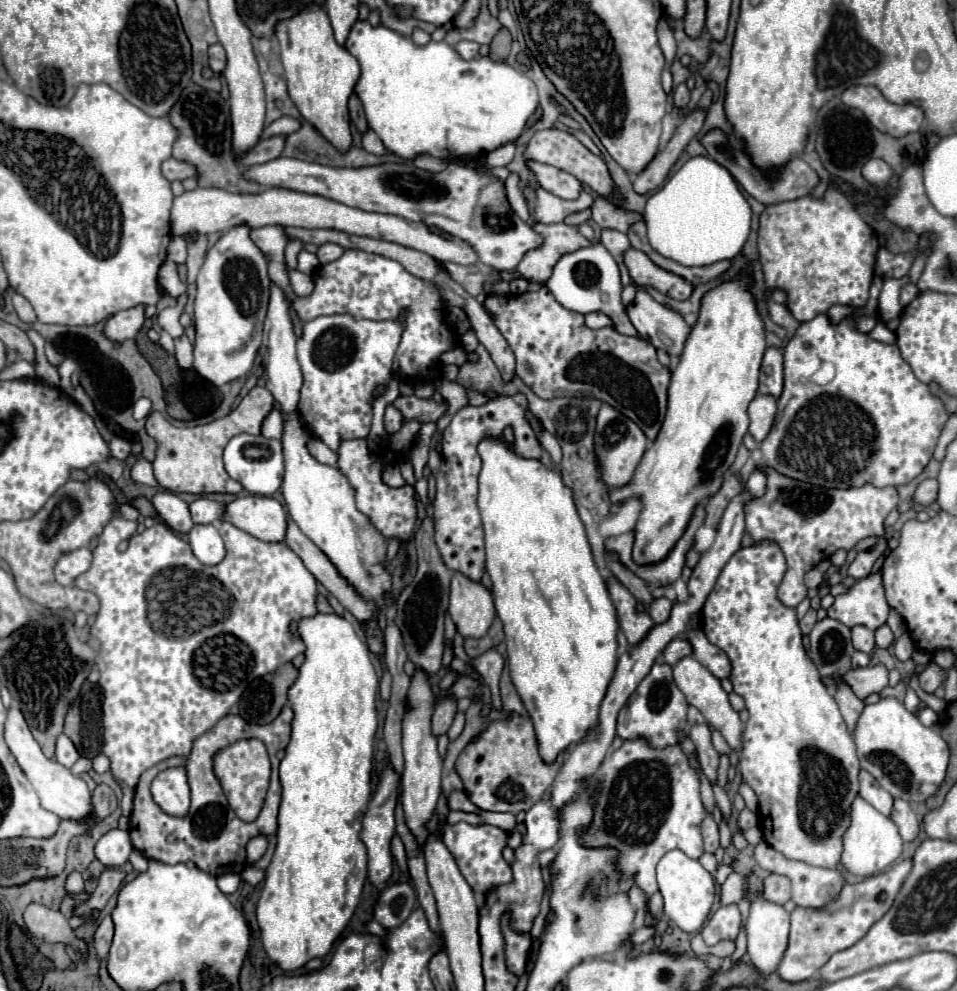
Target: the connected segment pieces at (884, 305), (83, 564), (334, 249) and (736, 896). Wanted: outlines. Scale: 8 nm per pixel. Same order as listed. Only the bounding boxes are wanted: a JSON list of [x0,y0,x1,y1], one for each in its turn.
[[879,275,909,321],[55,547,93,585],[317,243,343,265],[719,875,743,905]]

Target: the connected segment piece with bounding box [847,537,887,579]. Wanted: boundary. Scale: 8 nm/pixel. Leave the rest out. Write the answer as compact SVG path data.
M881 537L877 545L873 545L873 547L867 549L867 551L861 551L861 553L855 557L855 561L853 561L853 563L849 565L849 569L847 569L847 575L849 575L849 577L855 577L855 579L867 577L867 575L871 573L871 569L873 569L873 563L877 561L877 557L879 557L885 549L887 549L887 543L885 543L885 539Z

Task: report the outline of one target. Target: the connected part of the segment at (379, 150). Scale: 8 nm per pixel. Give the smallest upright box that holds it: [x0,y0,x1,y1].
[363,129,387,155]

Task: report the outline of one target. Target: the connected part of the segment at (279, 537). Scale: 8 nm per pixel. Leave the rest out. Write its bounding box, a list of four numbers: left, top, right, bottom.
[221,497,287,543]

